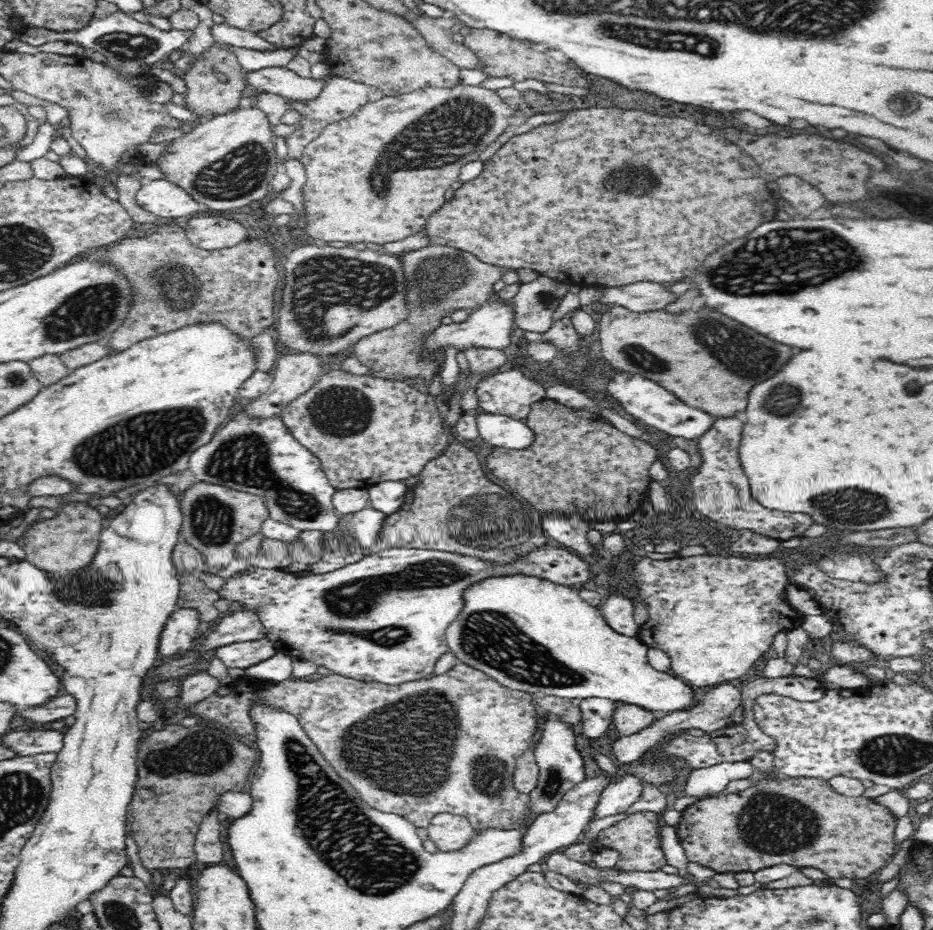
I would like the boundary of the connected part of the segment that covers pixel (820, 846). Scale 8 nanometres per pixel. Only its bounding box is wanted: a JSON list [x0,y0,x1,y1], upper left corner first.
[675,776,898,884]

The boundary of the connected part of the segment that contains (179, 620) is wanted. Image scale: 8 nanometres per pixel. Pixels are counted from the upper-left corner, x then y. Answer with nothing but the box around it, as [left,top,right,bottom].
[158,608,200,660]

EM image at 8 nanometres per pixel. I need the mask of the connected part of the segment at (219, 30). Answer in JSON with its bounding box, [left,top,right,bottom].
[211,24,279,52]

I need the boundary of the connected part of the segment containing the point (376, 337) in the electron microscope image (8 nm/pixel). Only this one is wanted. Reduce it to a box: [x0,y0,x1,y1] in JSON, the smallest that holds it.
[348,244,502,388]

